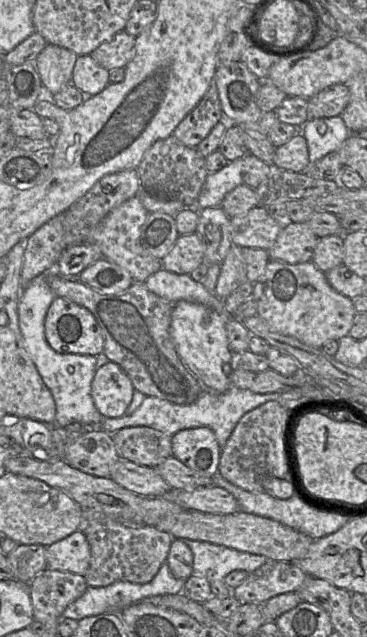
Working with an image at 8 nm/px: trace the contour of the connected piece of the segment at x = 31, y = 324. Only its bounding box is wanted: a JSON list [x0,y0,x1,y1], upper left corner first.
[18,273,104,427]

